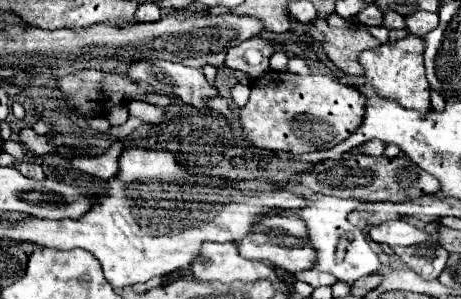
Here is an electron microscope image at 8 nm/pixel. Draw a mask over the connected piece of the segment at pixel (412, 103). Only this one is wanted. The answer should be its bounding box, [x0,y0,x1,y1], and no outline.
[359,36,431,114]

